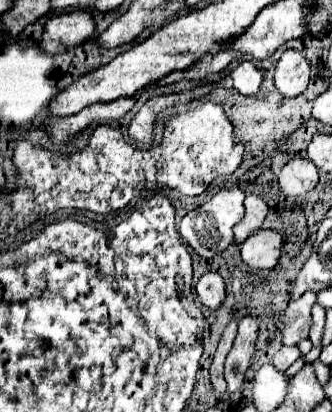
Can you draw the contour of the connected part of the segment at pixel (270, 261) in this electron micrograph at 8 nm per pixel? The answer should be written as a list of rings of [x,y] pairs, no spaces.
[[[255,231],[241,245],[241,259],[251,269],[273,269],[279,261],[283,237],[277,231]]]

